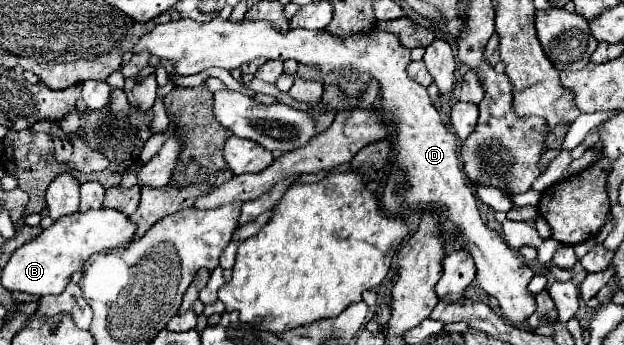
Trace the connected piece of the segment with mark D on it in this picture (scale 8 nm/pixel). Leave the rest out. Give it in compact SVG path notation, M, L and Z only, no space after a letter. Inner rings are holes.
M180 18L180 20L170 20L166 24L156 26L150 34L144 34L138 44L134 46L136 52L148 48L150 54L172 62L176 74L188 76L188 74L198 74L200 70L206 70L210 66L218 66L218 68L226 68L226 70L234 70L240 68L242 64L254 60L254 58L266 58L266 60L288 60L294 58L302 64L312 64L318 66L324 72L330 70L338 70L338 68L354 68L356 72L368 72L372 78L376 78L380 82L380 100L382 100L382 112L388 120L394 122L394 130L396 130L396 158L394 162L388 162L388 178L386 178L386 186L384 186L384 194L382 194L382 208L388 214L394 216L408 216L406 212L412 210L444 210L448 212L448 218L460 228L460 238L464 240L464 248L472 254L474 262L476 262L476 280L478 286L494 296L498 300L498 304L502 306L502 316L504 320L512 322L512 324L522 324L526 322L532 312L536 310L536 300L534 294L530 294L528 290L528 282L532 280L534 272L524 264L522 256L516 250L510 250L508 244L502 240L502 236L494 230L490 230L482 218L480 212L476 208L476 198L468 186L466 174L460 168L460 160L458 160L458 138L442 124L438 110L432 106L430 96L426 92L424 86L416 84L408 74L406 74L406 66L410 64L410 50L404 48L400 44L400 40L390 34L390 32L382 32L376 26L350 34L346 38L338 38L334 34L330 34L328 30L304 30L304 28L290 28L286 32L280 32L278 28L274 28L268 20L240 20L240 22L232 22L232 20L224 20L224 18L212 18L208 22L196 22L190 18Z

